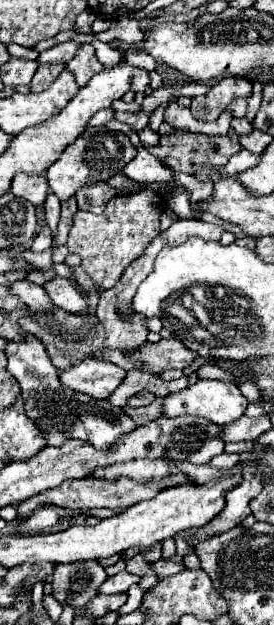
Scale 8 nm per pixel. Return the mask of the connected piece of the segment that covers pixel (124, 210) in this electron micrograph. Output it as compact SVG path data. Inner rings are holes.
M139 190L133 194L117 194L101 214L79 210L69 232L69 252L81 256L81 268L101 288L111 288L119 282L123 270L137 260L149 242L159 236L159 216L165 210L165 200L155 190Z

